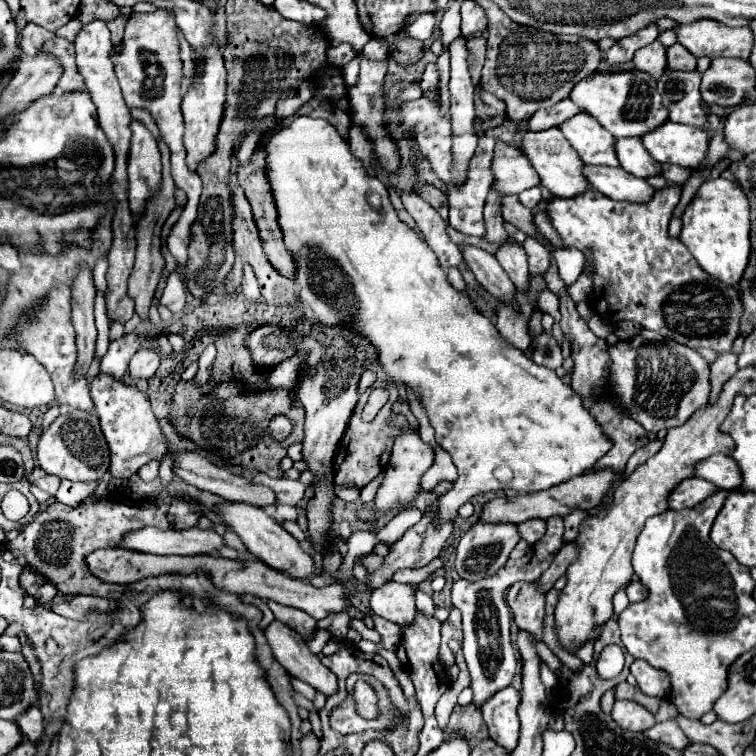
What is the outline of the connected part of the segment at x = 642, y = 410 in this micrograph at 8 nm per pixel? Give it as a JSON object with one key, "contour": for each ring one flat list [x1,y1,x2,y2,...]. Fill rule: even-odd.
{"contour":[[643,330,631,340,611,346,611,384,619,392,623,406,647,432,675,428,685,424,697,410,707,406,709,398,709,362,695,350,667,340,659,332]]}

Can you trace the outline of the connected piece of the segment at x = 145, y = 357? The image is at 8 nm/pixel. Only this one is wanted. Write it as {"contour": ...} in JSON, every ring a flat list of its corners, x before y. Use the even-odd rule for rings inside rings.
{"contour":[[141,348,129,362,129,376,133,380,149,380,159,368,161,356,157,350]]}

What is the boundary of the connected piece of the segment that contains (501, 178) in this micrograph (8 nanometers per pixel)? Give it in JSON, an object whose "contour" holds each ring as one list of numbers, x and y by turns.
{"contour":[[495,144,491,172,491,188,495,188,499,194,519,194,539,184,539,176,535,176,535,170,531,164,527,164,515,144]]}

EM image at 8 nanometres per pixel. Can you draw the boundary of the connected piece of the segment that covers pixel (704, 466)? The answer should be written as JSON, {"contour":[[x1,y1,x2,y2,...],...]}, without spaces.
{"contour":[[713,454,707,460,701,460,693,468,693,476,703,478,719,488,737,488,739,486,739,468,729,456,725,454]]}

